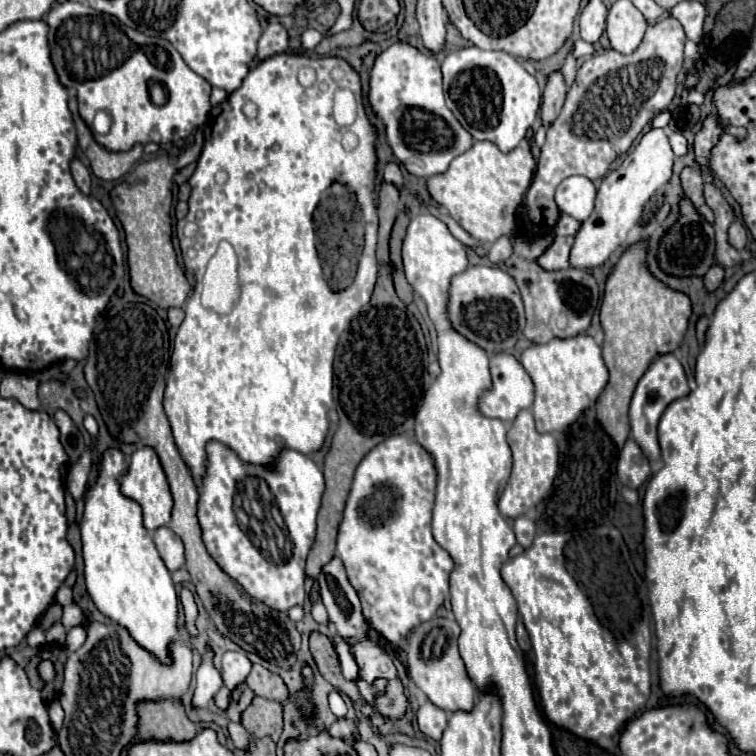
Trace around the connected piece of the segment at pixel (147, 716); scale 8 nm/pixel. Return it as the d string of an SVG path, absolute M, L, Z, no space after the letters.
M180 701L142 703L140 705L140 731L138 743L144 741L174 741L184 743L194 739L198 727L186 717Z

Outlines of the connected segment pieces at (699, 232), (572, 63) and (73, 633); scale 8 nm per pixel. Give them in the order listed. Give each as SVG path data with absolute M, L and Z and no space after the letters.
M684 195L678 205L678 219L660 239L658 245L658 265L666 275L672 277L704 277L706 271L714 265L714 253L716 253L716 237L714 237L714 225L706 221L696 205Z
M572 55L566 57L566 63L562 67L562 77L566 81L566 87L572 87L574 79L576 79L576 59Z
M72 627L72 629L68 631L68 637L66 637L66 647L68 647L70 651L76 651L76 649L82 647L84 639L86 639L84 627Z

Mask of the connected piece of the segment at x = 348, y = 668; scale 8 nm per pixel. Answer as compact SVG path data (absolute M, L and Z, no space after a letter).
M340 655L340 665L342 665L342 675L348 681L355 681L358 678L356 663L350 655Z

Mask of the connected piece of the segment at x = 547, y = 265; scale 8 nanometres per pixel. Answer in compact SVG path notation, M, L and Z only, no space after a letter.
M554 237L548 251L540 257L540 265L544 269L568 269L572 243L574 243L574 237Z

